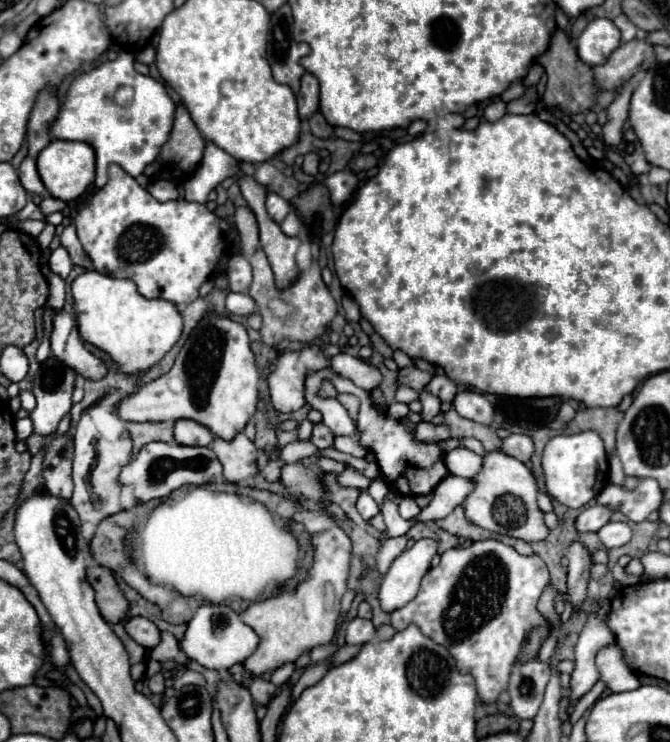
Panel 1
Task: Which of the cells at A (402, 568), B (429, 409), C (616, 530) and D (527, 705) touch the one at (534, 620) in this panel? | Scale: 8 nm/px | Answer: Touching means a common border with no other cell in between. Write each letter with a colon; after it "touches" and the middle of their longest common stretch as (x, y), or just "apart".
A: touches (415, 595)
B: apart
C: apart
D: touches (509, 676)

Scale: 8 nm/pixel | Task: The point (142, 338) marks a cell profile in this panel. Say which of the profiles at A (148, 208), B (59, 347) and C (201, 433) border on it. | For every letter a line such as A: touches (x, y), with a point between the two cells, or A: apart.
A: touches (135, 286)
B: touches (77, 326)
C: apart

